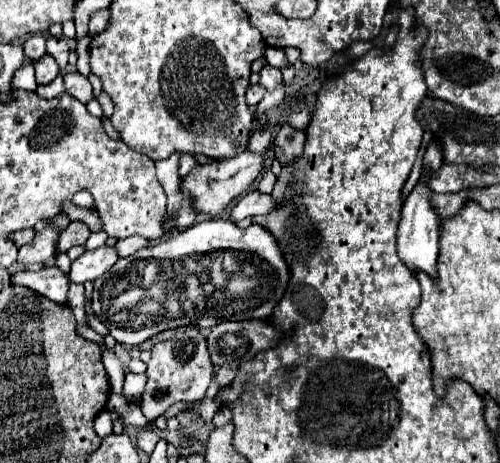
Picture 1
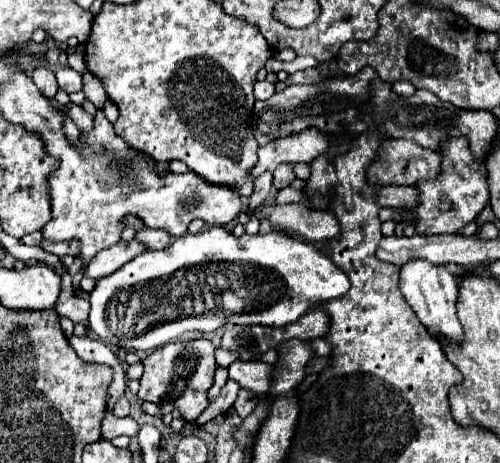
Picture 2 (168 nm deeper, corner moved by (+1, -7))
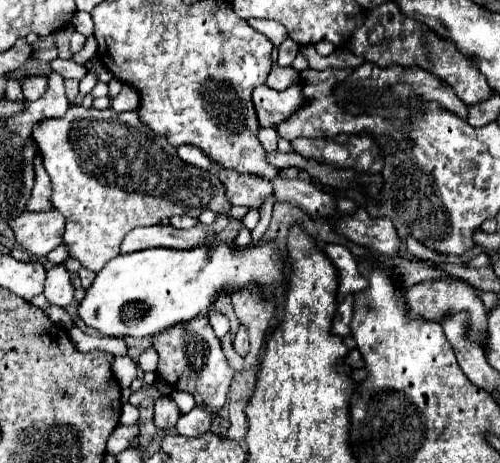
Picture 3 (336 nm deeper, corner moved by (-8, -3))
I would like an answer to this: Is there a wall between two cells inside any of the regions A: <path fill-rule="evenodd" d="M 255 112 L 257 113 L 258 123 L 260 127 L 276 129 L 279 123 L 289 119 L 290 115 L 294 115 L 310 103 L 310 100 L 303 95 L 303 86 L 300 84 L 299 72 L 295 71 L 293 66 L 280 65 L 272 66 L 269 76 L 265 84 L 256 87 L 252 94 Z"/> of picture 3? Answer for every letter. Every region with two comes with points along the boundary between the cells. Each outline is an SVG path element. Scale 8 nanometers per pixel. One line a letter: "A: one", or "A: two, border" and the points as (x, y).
A: two, border (299, 83), (294, 83), (282, 89), (272, 88), (263, 84)

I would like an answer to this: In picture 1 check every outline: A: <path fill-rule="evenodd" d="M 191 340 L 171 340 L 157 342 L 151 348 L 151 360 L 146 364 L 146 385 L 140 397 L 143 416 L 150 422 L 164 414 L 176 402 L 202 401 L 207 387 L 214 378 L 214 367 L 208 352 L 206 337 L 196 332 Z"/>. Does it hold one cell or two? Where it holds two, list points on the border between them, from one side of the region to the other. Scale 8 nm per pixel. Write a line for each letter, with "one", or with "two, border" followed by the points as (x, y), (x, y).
A: one

